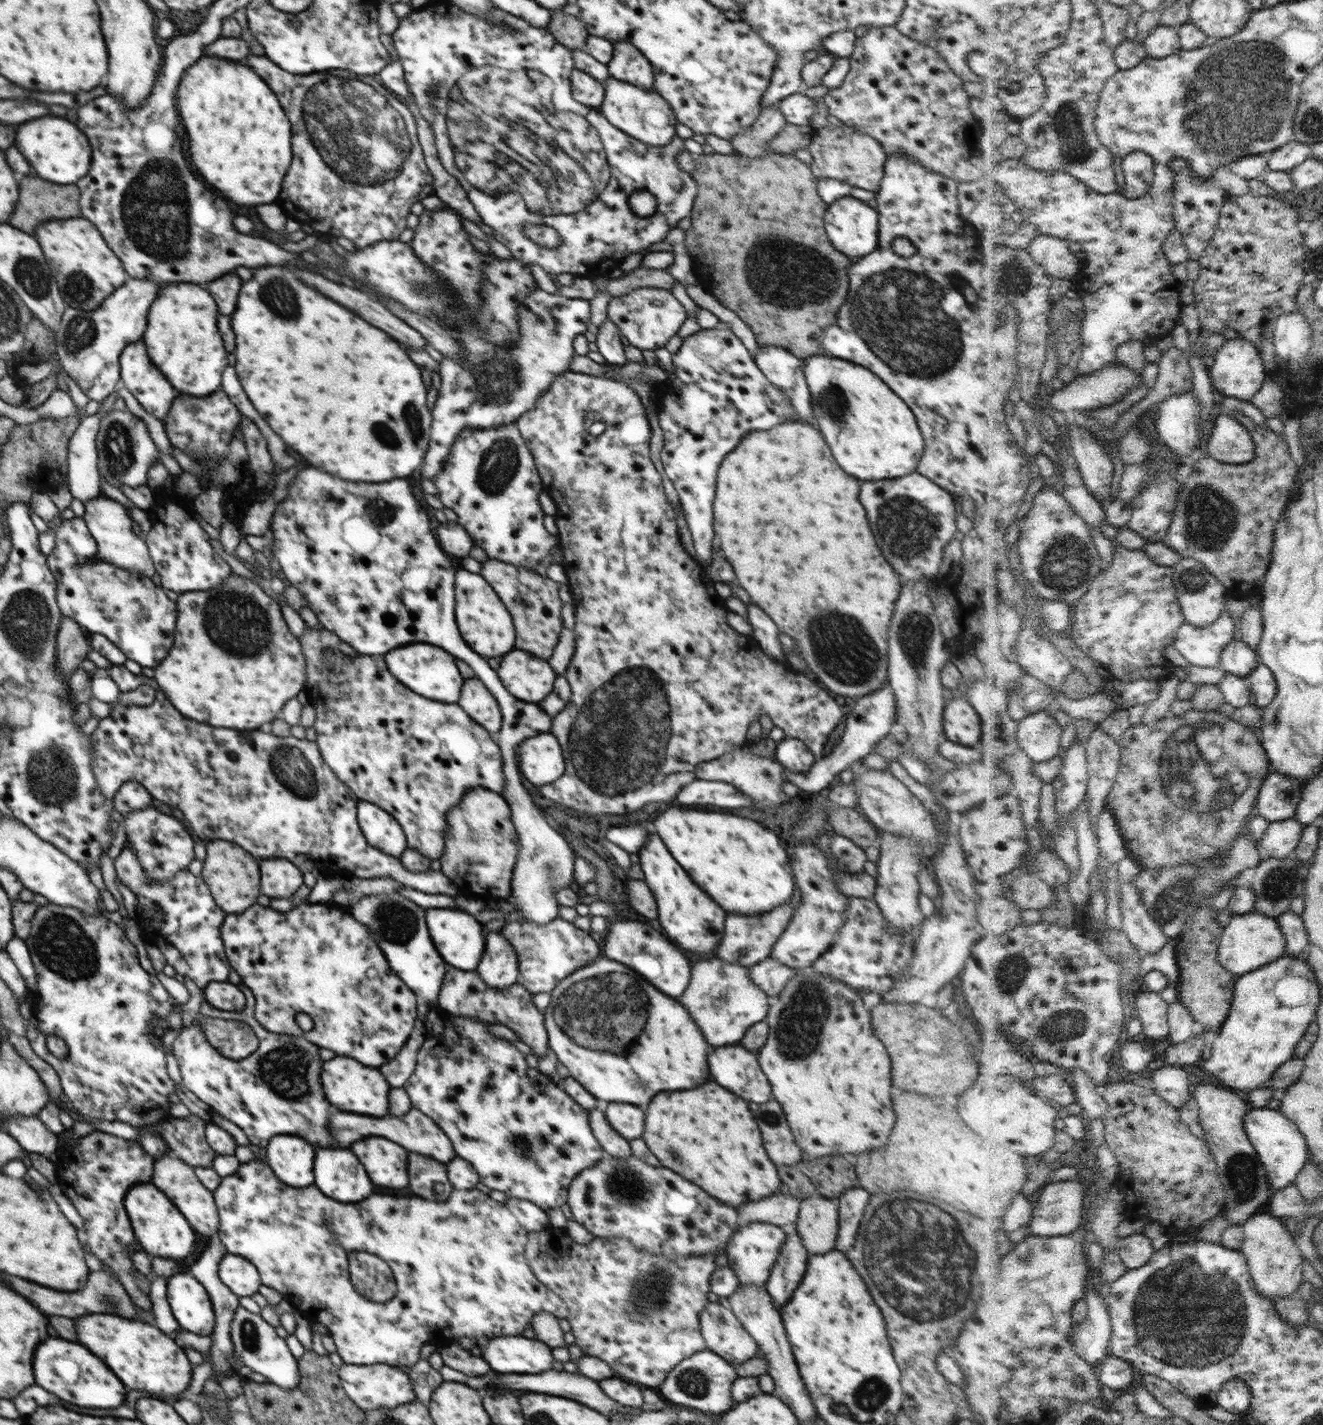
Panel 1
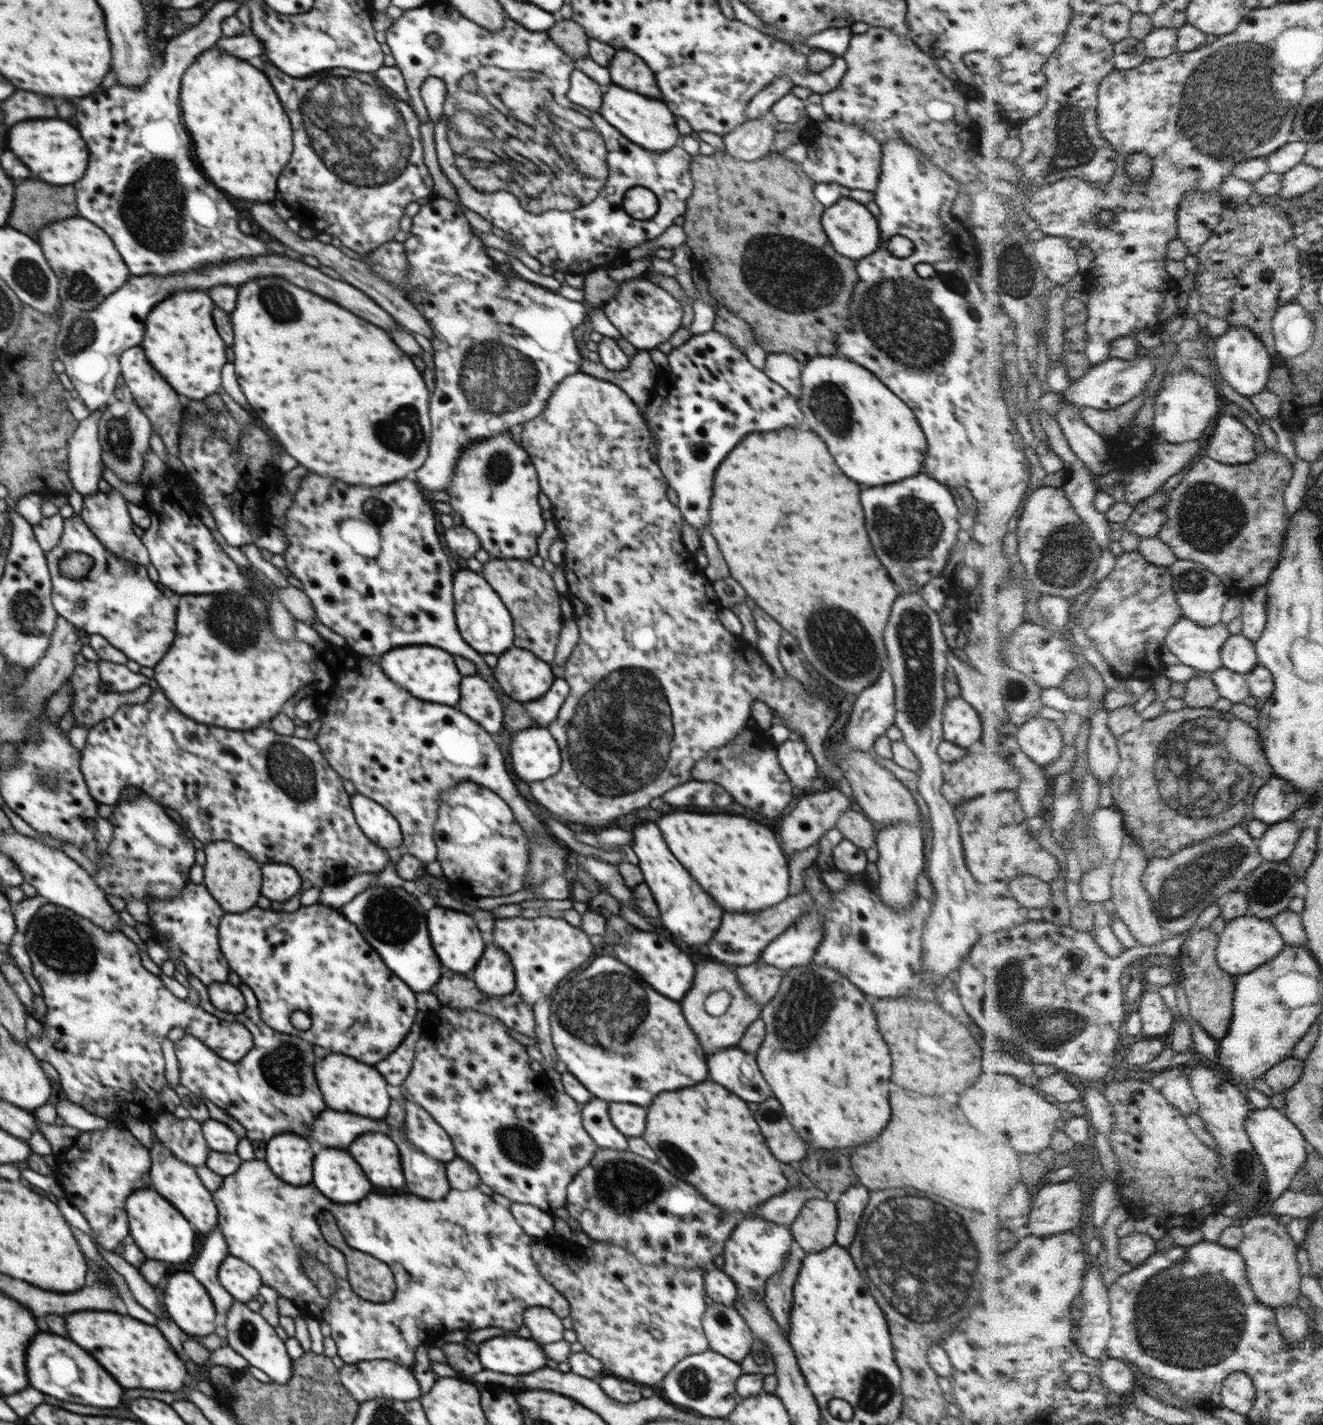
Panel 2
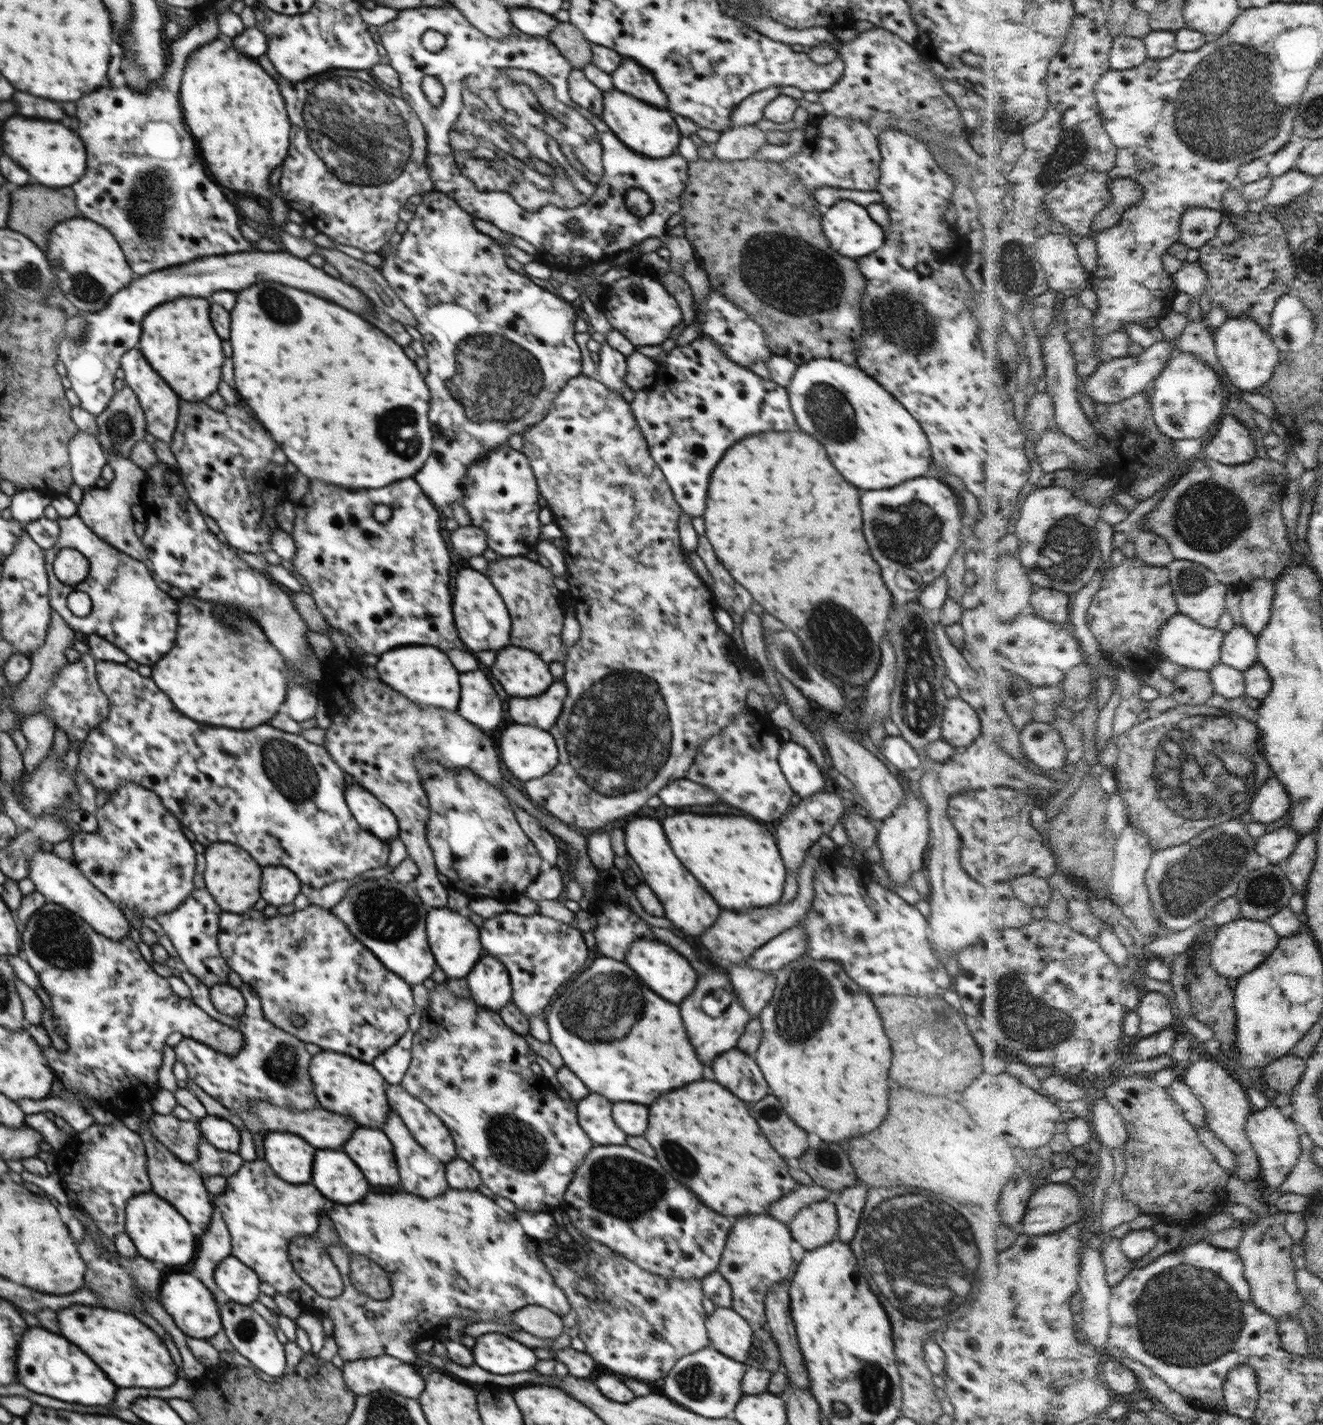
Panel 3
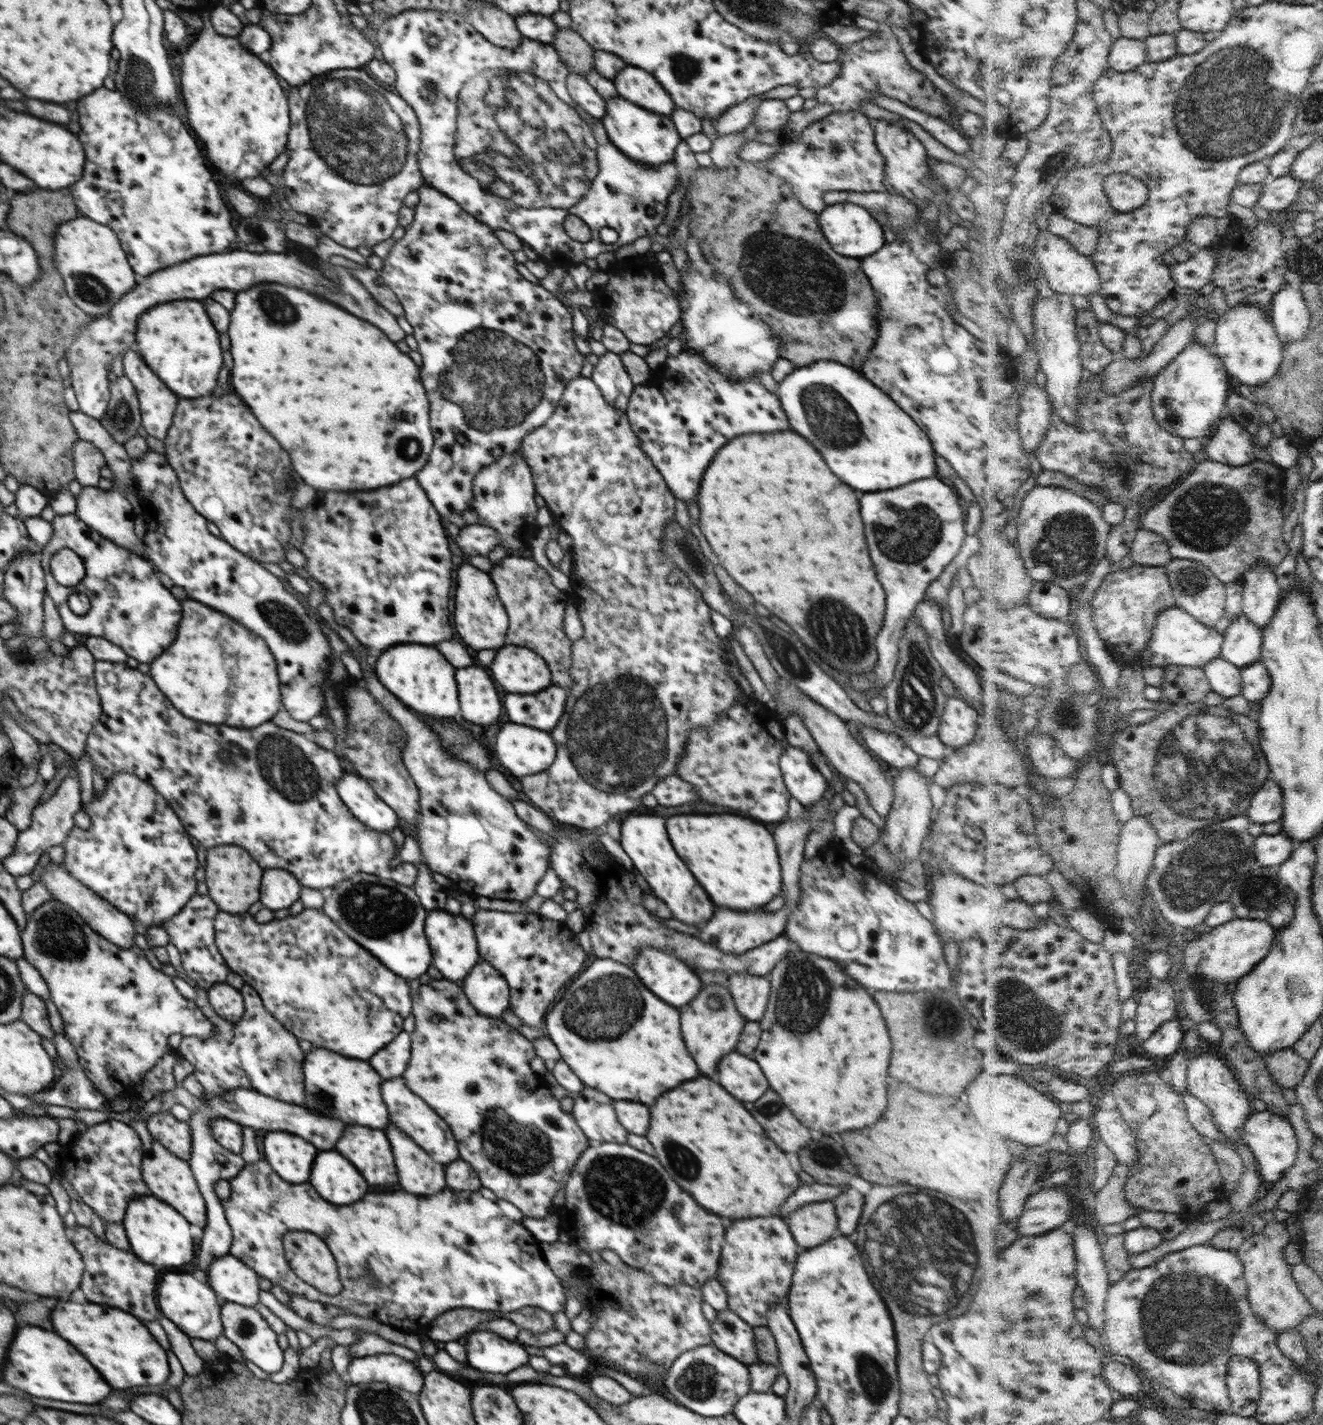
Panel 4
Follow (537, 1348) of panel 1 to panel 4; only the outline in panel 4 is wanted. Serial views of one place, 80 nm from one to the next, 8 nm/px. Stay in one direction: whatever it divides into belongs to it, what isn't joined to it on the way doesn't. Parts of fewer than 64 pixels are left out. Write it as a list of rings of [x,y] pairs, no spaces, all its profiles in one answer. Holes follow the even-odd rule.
[[[474,1329],[464,1336],[463,1342],[466,1342],[468,1350],[468,1364],[481,1372],[508,1374],[530,1360],[528,1352],[520,1344],[504,1340],[495,1332]]]

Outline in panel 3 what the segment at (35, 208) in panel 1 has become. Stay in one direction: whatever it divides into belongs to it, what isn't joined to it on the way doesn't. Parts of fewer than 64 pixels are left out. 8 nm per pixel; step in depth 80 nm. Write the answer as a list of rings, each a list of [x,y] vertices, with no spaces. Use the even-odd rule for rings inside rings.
[[[26,184],[26,186],[20,186],[16,192],[12,192],[12,210],[8,218],[8,228],[26,234],[45,254],[48,232],[42,232],[42,230],[50,230],[54,224],[76,216],[79,216],[79,210],[76,206],[75,192],[71,186],[44,188],[40,184]]]

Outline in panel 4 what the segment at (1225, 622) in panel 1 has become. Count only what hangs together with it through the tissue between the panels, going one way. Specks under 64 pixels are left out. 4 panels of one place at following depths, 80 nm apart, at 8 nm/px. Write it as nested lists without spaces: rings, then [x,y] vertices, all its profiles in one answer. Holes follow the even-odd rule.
[[[1173,606],[1160,615],[1154,629],[1153,641],[1143,654],[1144,664],[1163,667],[1170,664],[1205,667],[1223,656],[1225,635],[1216,628],[1204,624],[1204,621],[1198,620],[1187,609]]]

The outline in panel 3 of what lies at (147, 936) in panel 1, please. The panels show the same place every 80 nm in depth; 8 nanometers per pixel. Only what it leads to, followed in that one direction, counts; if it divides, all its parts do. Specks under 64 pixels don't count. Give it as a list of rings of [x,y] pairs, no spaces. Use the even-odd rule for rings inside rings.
[[[195,886],[187,900],[184,900],[176,910],[155,917],[186,965],[186,970],[208,988],[215,984],[229,984],[228,975],[231,968],[221,955],[217,943],[218,924],[222,912],[206,887]]]

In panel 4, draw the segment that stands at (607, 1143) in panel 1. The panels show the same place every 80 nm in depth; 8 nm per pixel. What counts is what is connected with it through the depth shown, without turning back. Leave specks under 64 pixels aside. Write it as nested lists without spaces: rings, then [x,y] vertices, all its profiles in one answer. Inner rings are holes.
[[[585,1086],[582,1092],[574,1097],[573,1117],[578,1126],[584,1131],[584,1134],[593,1144],[616,1143],[626,1144],[628,1131],[620,1124],[617,1119],[615,1108],[612,1106],[614,1100],[606,1096],[603,1092],[595,1088]]]

